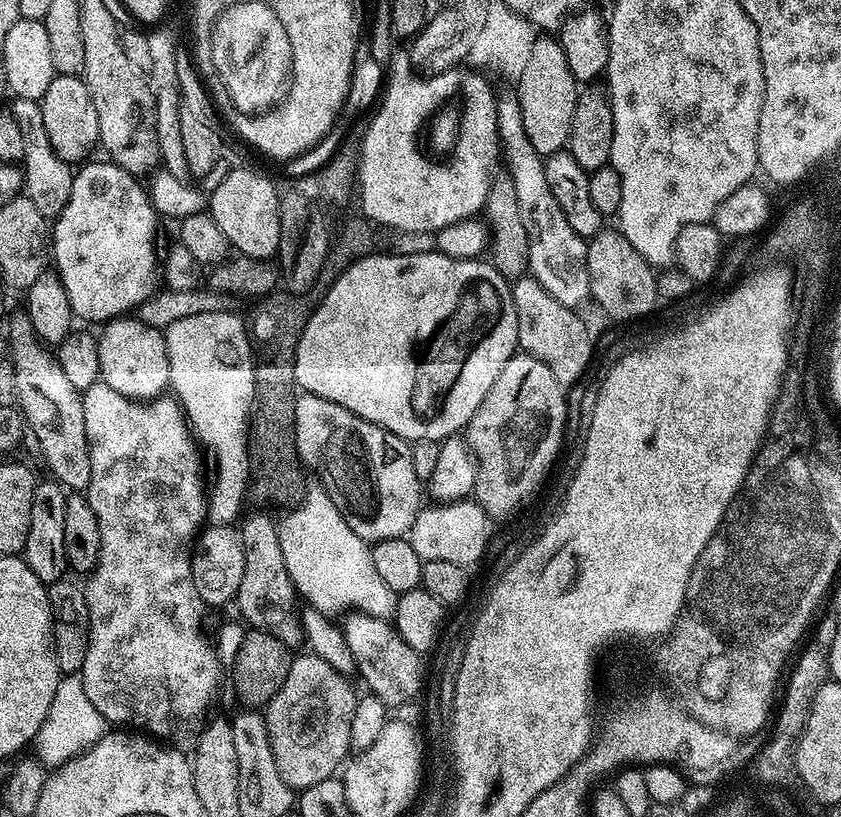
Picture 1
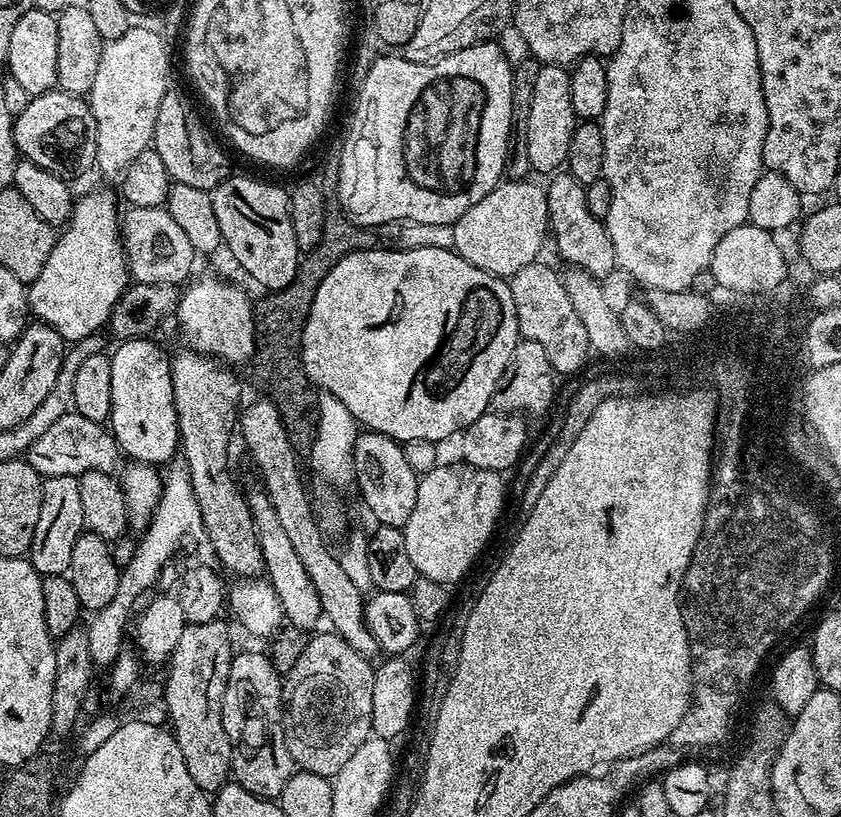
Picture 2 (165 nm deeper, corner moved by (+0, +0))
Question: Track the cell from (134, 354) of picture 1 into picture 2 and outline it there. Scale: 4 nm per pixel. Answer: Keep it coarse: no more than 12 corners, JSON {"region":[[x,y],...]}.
{"region":[[152,340],[111,353],[110,431],[161,466],[180,431],[172,362]]}

